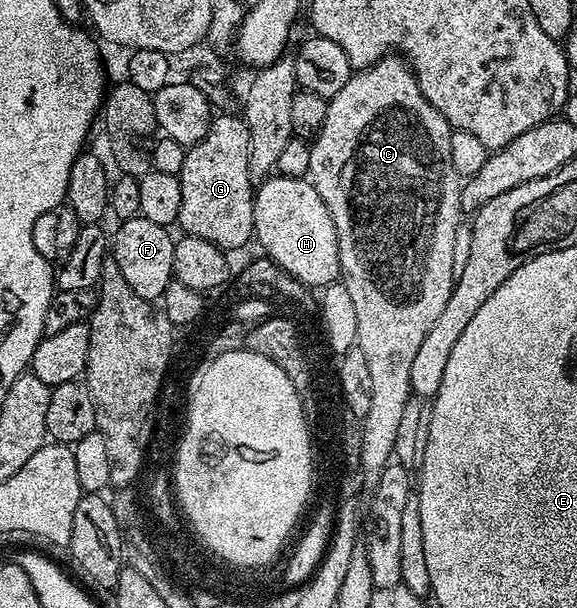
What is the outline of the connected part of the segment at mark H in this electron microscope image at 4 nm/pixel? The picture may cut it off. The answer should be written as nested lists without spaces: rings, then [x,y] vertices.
[[[270,176],[256,186],[253,195],[253,232],[270,258],[276,261],[295,280],[308,287],[324,287],[332,285],[341,277],[339,263],[339,243],[335,235],[335,223],[331,219],[331,211],[327,211],[327,203],[319,199],[319,191],[305,177]]]

